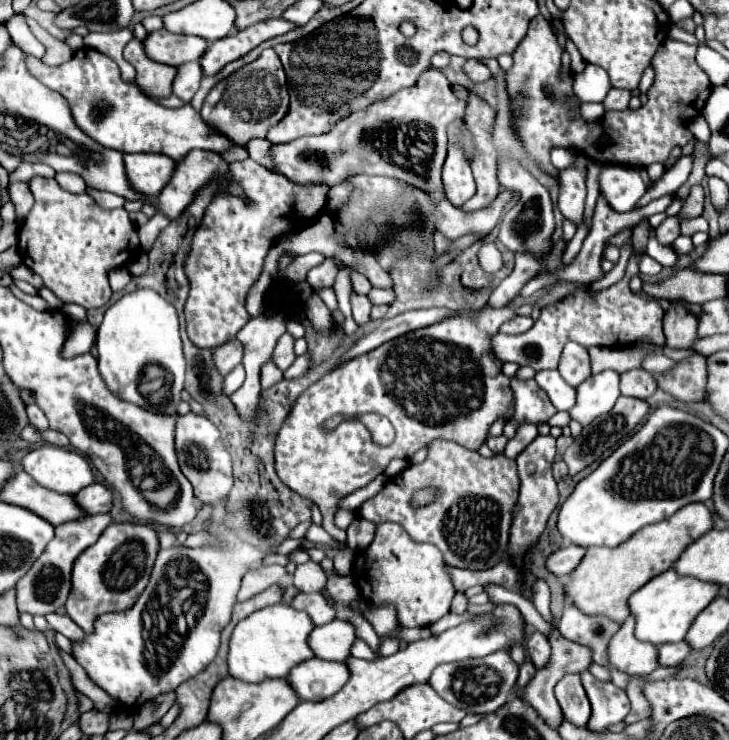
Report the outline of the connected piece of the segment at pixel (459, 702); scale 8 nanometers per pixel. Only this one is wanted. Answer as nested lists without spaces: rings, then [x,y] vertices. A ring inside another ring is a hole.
[[[492,653],[484,659],[468,659],[460,663],[444,663],[434,669],[428,683],[440,693],[442,699],[456,705],[458,709],[472,715],[488,715],[502,707],[514,689],[518,677],[518,665],[510,659],[508,653]]]

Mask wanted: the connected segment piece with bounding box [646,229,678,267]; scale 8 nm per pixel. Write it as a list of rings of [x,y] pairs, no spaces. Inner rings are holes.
[[[650,229],[650,239],[648,239],[648,245],[646,245],[646,255],[650,255],[656,261],[660,261],[664,267],[674,267],[676,261],[678,261],[678,255],[670,247],[660,245],[654,239],[654,229]]]

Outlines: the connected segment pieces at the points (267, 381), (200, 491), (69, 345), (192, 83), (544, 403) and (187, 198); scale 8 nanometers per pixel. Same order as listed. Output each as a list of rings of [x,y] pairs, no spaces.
[[[268,361],[268,365],[264,365],[260,375],[262,375],[262,389],[268,389],[272,383],[282,379],[282,371],[272,361]]]
[[[196,413],[182,415],[176,421],[176,453],[180,461],[180,469],[188,477],[188,481],[194,487],[194,495],[208,505],[216,505],[218,501],[226,501],[230,495],[230,489],[234,485],[232,477],[232,459],[228,451],[224,449],[220,431],[204,417]]]
[[[78,323],[74,333],[66,339],[62,347],[62,357],[74,357],[80,353],[88,353],[94,345],[96,339],[96,329],[90,323]]]
[[[184,63],[184,65],[180,65],[178,73],[176,73],[176,79],[174,79],[174,87],[172,87],[174,95],[180,97],[182,101],[190,103],[190,99],[198,91],[200,79],[202,79],[202,69],[200,69],[198,63]]]
[[[512,379],[512,389],[514,389],[514,415],[504,427],[504,435],[512,439],[516,435],[516,429],[524,423],[546,423],[554,413],[556,407],[548,401],[548,395],[536,385],[534,379],[530,381],[518,381]]]
[[[192,149],[182,161],[176,163],[172,183],[168,183],[158,195],[158,211],[170,219],[176,219],[192,201],[196,189],[206,185],[214,173],[218,173],[222,181],[226,171],[228,163],[218,153]]]

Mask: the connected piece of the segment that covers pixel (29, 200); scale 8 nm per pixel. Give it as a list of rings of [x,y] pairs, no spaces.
[[[14,183],[14,185],[10,185],[10,197],[14,201],[18,221],[24,221],[24,217],[30,213],[30,209],[34,205],[34,197],[32,197],[32,191],[30,191],[28,183]]]

